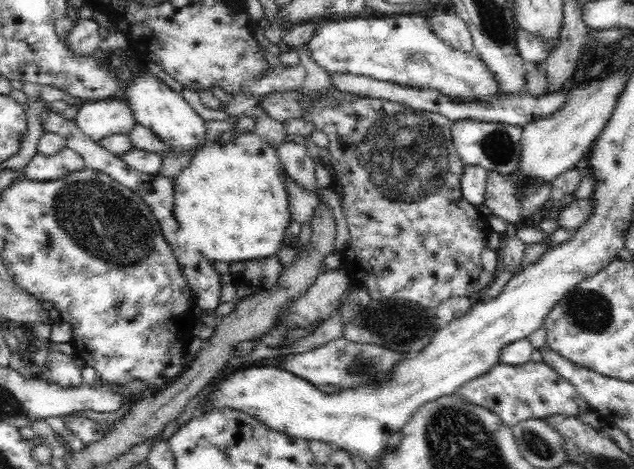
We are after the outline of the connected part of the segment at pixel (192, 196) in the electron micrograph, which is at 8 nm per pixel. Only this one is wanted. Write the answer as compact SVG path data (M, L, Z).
M231 130L225 132L217 142L209 144L209 146L203 148L201 152L197 151L197 154L193 156L193 160L191 160L187 168L181 170L181 172L172 179L174 202L171 213L173 213L173 217L175 217L175 220L177 220L179 224L179 232L177 232L179 238L177 238L177 240L183 238L183 244L185 244L185 248L189 250L189 254L194 254L195 252L201 253L211 264L215 264L216 262L227 262L227 264L230 265L236 262L262 259L267 256L275 255L279 248L286 242L287 236L285 230L290 222L290 211L288 210L289 197L286 192L285 176L274 146L265 144L265 142L259 139L255 132L243 132L243 134L239 134L239 136L233 136Z

